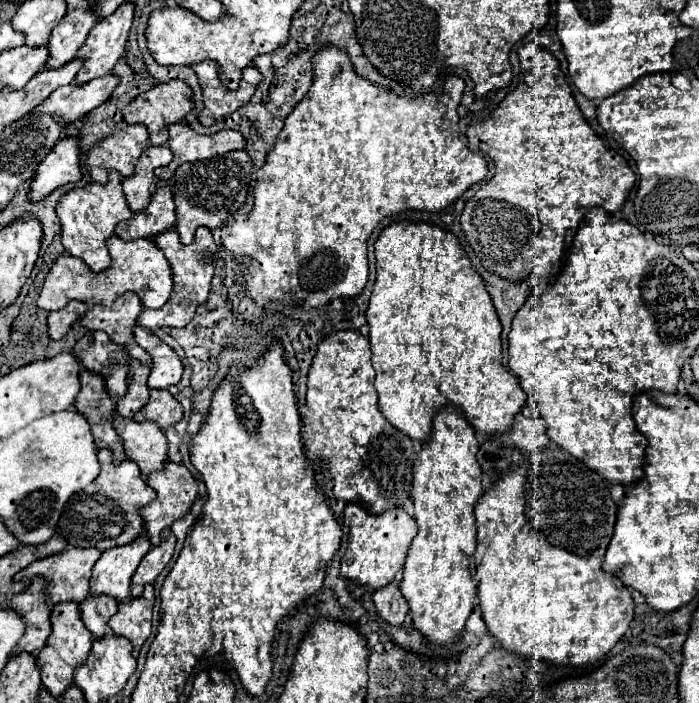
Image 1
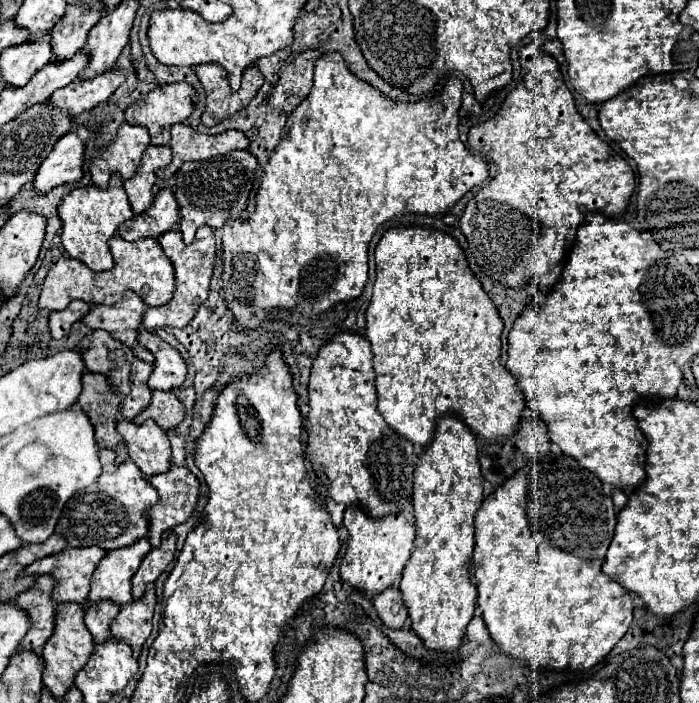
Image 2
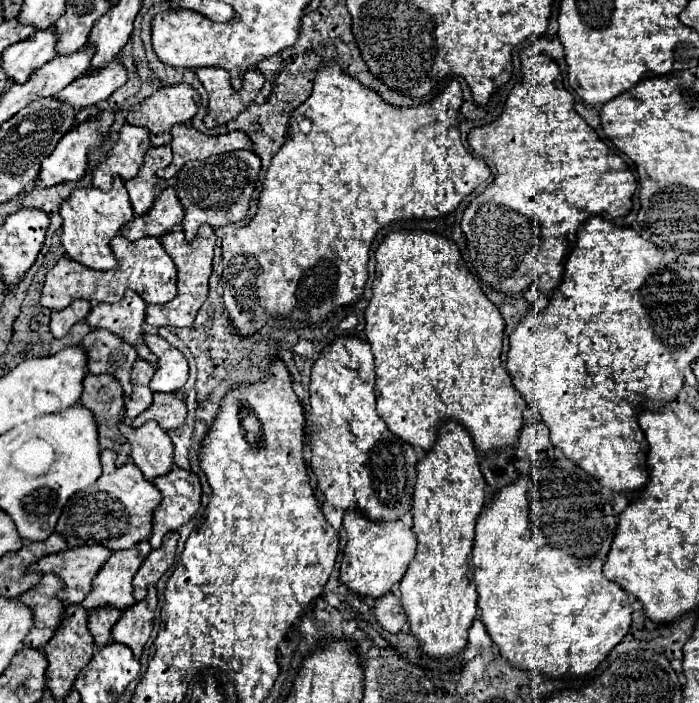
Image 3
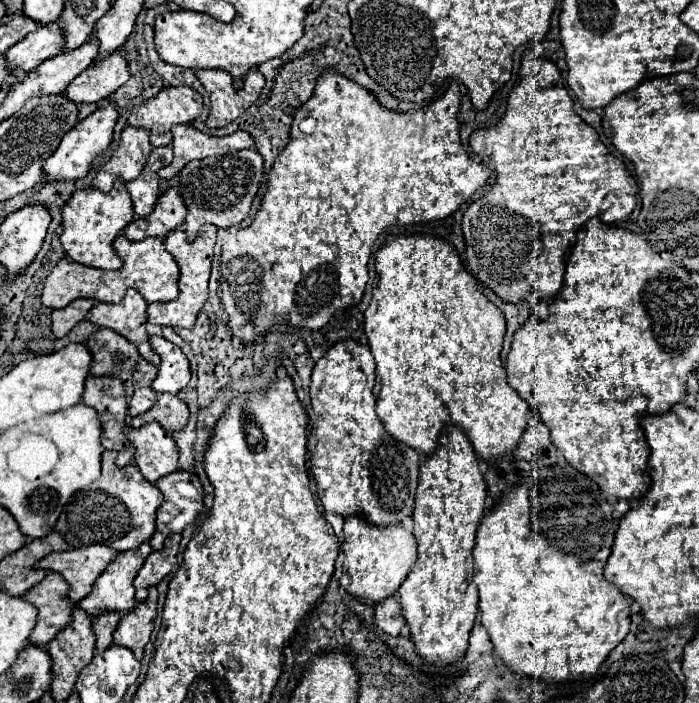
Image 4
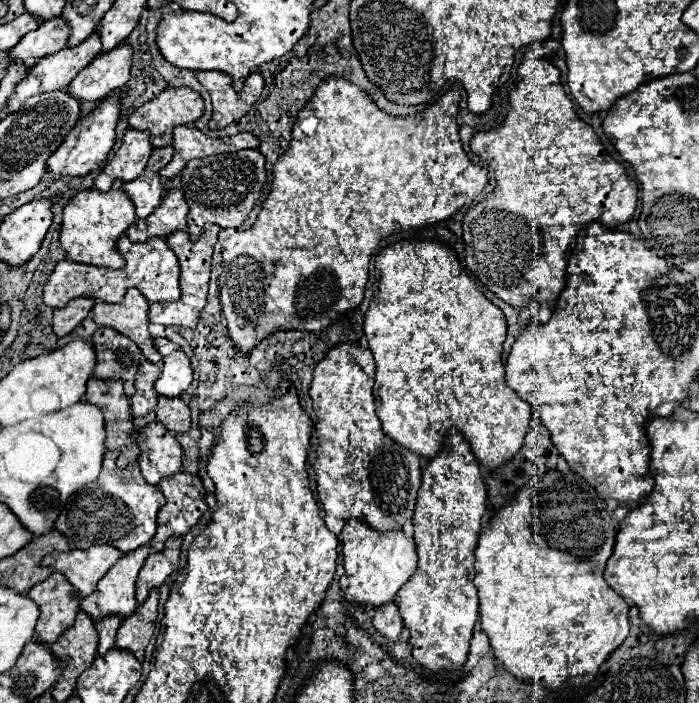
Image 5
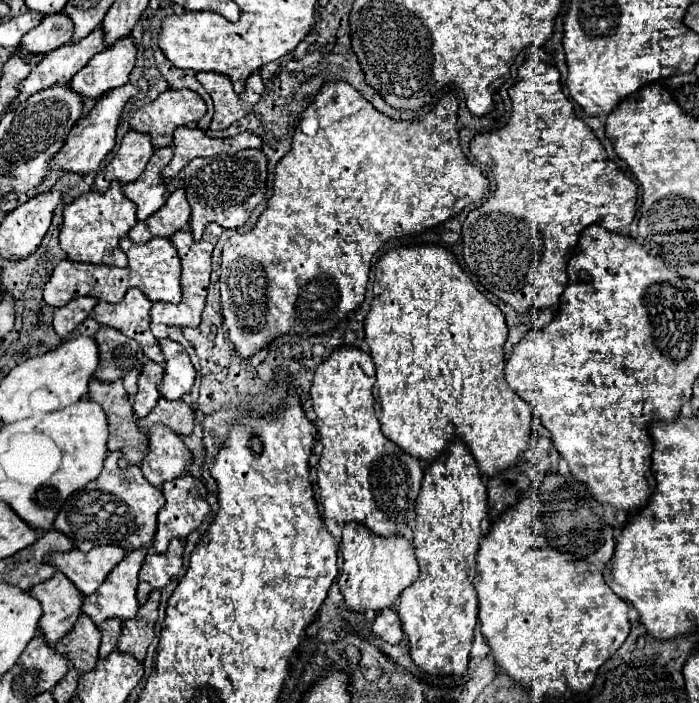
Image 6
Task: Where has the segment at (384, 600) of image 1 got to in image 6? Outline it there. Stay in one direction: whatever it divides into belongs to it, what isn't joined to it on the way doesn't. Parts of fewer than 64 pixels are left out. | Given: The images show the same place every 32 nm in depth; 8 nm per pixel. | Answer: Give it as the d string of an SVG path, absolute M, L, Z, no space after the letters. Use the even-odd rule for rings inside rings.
M388 608L388 610L380 612L380 614L376 614L372 632L374 632L380 640L384 640L384 642L388 642L388 644L392 644L392 646L402 644L402 638L404 638L402 628L400 628L400 618L398 618L398 614L396 614L394 608Z

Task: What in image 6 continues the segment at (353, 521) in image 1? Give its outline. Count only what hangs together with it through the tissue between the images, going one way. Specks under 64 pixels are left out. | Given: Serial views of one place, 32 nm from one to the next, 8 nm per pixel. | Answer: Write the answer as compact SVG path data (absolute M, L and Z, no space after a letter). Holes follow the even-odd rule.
M346 524L342 532L344 566L338 580L344 606L352 612L382 612L396 606L400 592L418 576L414 548L404 538L376 538L362 524Z

